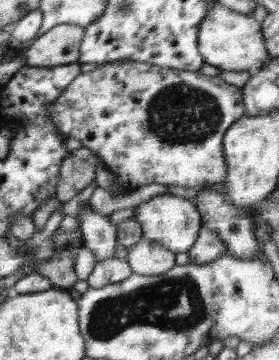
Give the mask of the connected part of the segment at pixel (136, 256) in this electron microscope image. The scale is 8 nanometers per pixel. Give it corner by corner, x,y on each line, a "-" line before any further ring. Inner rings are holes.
141,237
128,251
128,265
133,274
154,276
165,274
176,266
175,255
155,241

